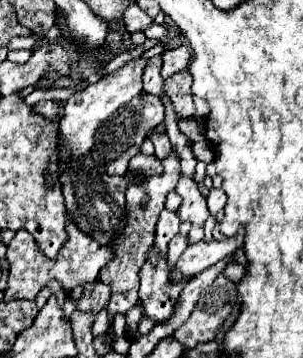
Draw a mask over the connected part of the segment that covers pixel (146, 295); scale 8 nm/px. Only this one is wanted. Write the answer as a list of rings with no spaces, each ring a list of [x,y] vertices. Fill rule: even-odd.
[[[153,245],[149,249],[149,257],[141,267],[141,289],[139,303],[143,307],[143,315],[155,323],[165,323],[175,313],[175,305],[185,287],[185,281],[171,281],[173,267],[167,263],[167,255]]]

